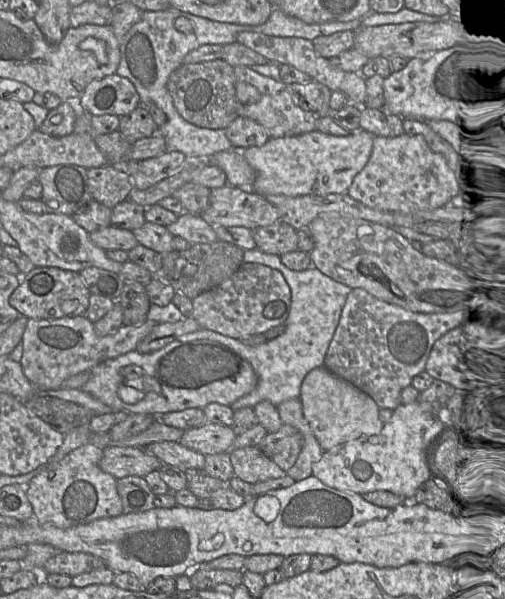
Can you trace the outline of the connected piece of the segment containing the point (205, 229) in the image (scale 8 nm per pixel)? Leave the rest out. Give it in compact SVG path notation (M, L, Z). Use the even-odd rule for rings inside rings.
M183 212L177 216L177 220L166 227L175 237L181 237L190 244L212 243L218 241L218 236L200 215Z

